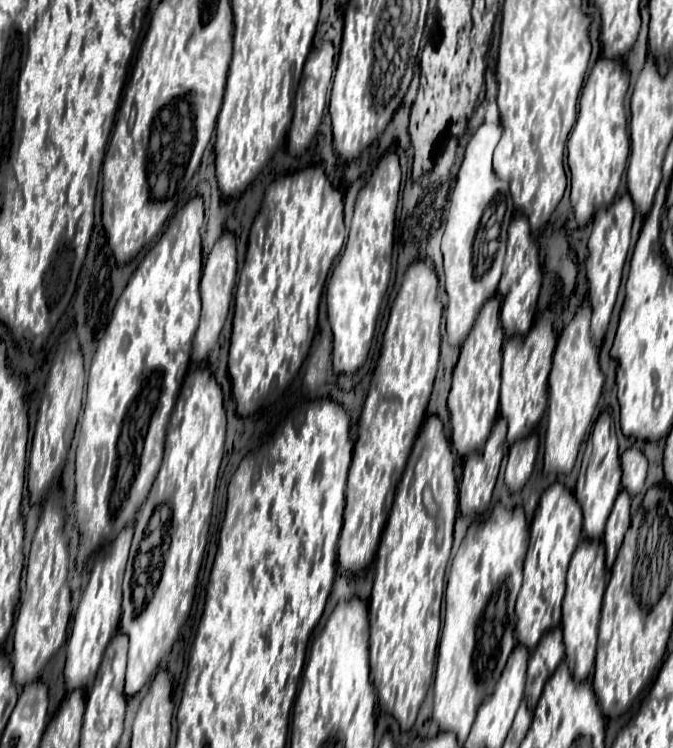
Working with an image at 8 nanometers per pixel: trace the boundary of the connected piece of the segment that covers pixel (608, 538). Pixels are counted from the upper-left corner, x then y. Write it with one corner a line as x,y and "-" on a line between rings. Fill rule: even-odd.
623,489
613,505
613,511
609,515
607,527
605,527
605,557
607,557
607,569
611,571
617,551
621,549
621,541
629,529
629,517
631,517
631,497
629,493

